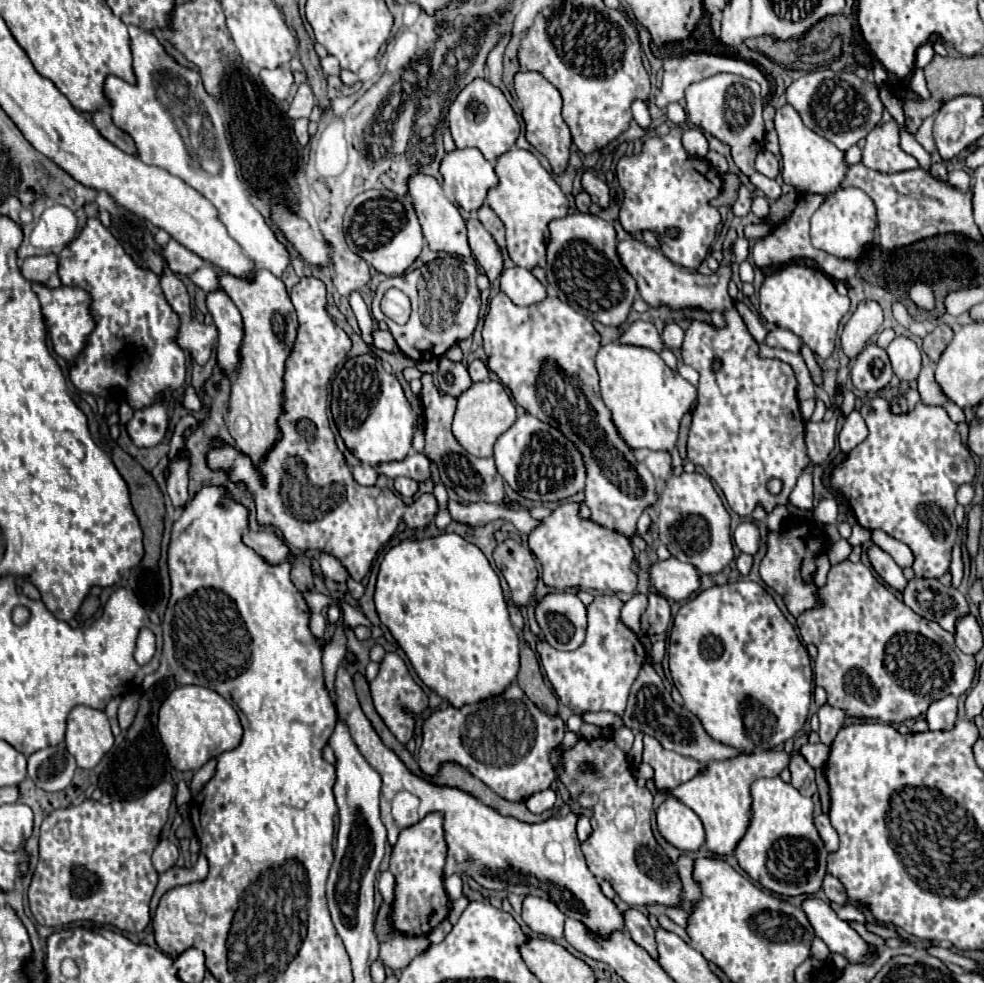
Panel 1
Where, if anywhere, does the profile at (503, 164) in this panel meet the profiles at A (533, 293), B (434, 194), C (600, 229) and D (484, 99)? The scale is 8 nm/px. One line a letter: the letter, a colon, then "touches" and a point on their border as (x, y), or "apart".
A: touches (523, 267)
B: apart
C: touches (549, 237)
D: touches (504, 153)

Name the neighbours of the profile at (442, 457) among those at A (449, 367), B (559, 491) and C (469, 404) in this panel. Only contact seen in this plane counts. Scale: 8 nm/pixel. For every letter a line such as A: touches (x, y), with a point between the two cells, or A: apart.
A: touches (446, 394)
B: touches (497, 469)
C: touches (458, 441)

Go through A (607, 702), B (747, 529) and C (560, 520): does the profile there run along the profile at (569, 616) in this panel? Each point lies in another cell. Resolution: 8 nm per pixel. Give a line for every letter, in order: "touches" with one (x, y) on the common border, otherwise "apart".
A: touches (582, 640)
B: apart
C: touches (562, 590)

